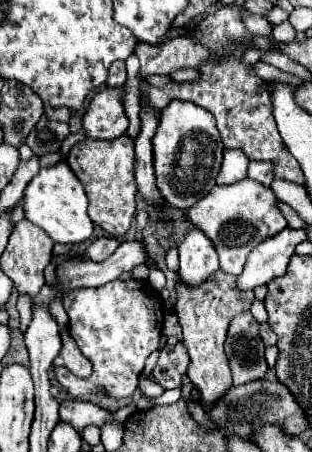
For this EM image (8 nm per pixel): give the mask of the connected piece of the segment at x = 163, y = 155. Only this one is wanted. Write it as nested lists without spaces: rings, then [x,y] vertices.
[[[171,101],[159,113],[159,125],[151,143],[157,187],[171,207],[189,209],[209,193],[223,163],[221,137],[209,111],[189,101]]]

